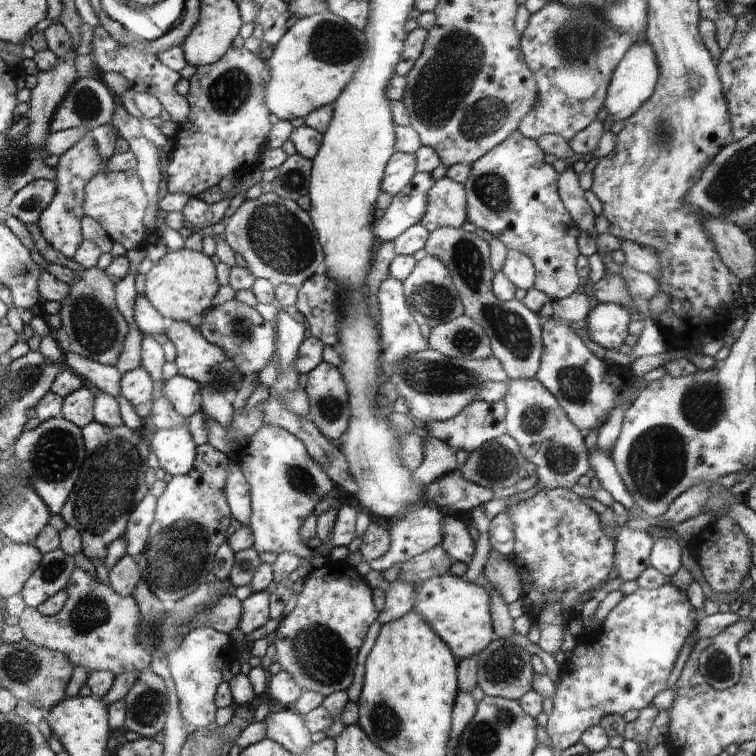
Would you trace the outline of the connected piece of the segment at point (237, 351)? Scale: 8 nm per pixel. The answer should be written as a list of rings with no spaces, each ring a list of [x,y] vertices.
[[[233,299],[217,305],[211,312],[206,312],[201,317],[200,332],[212,345],[221,347],[224,353],[235,361],[243,375],[260,373],[268,360],[276,362],[277,337],[274,321],[268,320],[268,316],[260,312],[260,308]]]

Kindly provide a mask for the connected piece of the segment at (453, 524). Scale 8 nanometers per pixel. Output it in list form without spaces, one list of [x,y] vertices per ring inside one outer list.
[[[445,513],[440,546],[451,560],[468,565],[475,554],[476,544],[465,525],[455,514]]]

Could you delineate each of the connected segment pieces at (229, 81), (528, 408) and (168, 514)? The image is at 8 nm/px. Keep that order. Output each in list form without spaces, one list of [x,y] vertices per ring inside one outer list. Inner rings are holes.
[[[232,47],[220,61],[197,68],[196,74],[189,80],[189,90],[185,96],[190,115],[174,135],[175,148],[171,153],[170,167],[166,170],[164,182],[168,185],[168,192],[197,197],[202,192],[212,190],[212,186],[216,186],[224,176],[238,173],[242,166],[256,166],[260,162],[266,136],[272,128],[268,120],[270,112],[264,104],[262,66],[262,60],[246,52],[245,47]]]
[[[536,378],[508,381],[508,384],[509,390],[503,401],[506,406],[506,434],[518,442],[527,463],[536,466],[538,488],[572,489],[591,468],[584,434],[575,428],[557,399]]]
[[[209,443],[198,447],[194,468],[188,475],[177,475],[167,483],[166,490],[157,499],[153,524],[149,529],[144,551],[137,558],[141,578],[146,580],[155,596],[165,605],[174,604],[190,595],[198,586],[212,579],[212,570],[218,548],[228,540],[231,510],[225,494],[227,468],[233,460],[226,453],[216,451]]]

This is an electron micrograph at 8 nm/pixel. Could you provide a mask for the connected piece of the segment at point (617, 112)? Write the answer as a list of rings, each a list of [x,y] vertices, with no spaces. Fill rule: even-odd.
[[[638,41],[633,46],[630,46],[626,50],[618,68],[616,68],[610,89],[607,92],[606,102],[603,104],[608,110],[607,120],[615,122],[621,119],[629,119],[635,115],[654,95],[659,75],[659,64],[656,61],[655,52],[651,45],[648,42]]]

